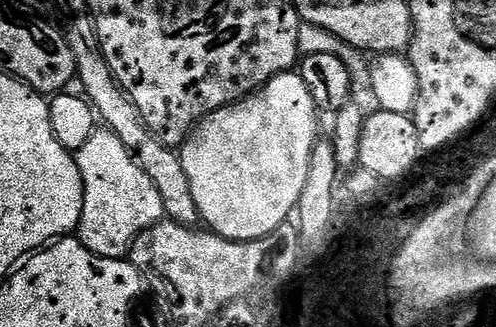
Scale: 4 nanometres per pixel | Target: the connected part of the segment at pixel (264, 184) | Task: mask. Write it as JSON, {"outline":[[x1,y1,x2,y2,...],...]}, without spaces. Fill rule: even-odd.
{"outline":[[288,72,269,79,260,90,240,102,202,118,178,151,185,176,189,176,189,188,193,188,193,200,197,200,200,219,214,233,232,242,252,242,254,238,274,235,290,214,292,217,301,200,301,188,305,188,309,176,309,160,321,138,319,117,320,111,313,96,309,96,309,88,305,88,302,73]]}

